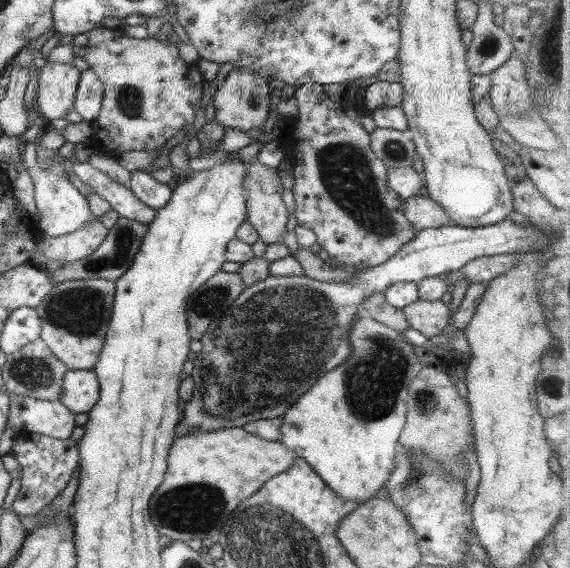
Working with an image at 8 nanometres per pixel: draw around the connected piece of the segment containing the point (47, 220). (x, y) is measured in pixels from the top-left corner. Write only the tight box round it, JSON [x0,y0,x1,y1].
[27,160,98,238]

